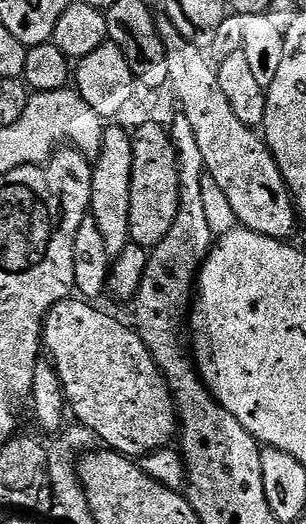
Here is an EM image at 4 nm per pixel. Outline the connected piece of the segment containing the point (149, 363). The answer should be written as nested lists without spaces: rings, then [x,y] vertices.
[[[80,296],[54,304],[44,318],[42,346],[47,353],[48,350],[52,353],[50,360],[56,367],[57,376],[61,378],[67,405],[73,415],[76,413],[75,421],[96,433],[107,449],[139,460],[145,454],[165,449],[171,443],[168,441],[177,437],[176,402],[172,399],[168,382],[139,333],[131,325],[123,326],[118,319],[99,310],[98,306]]]

